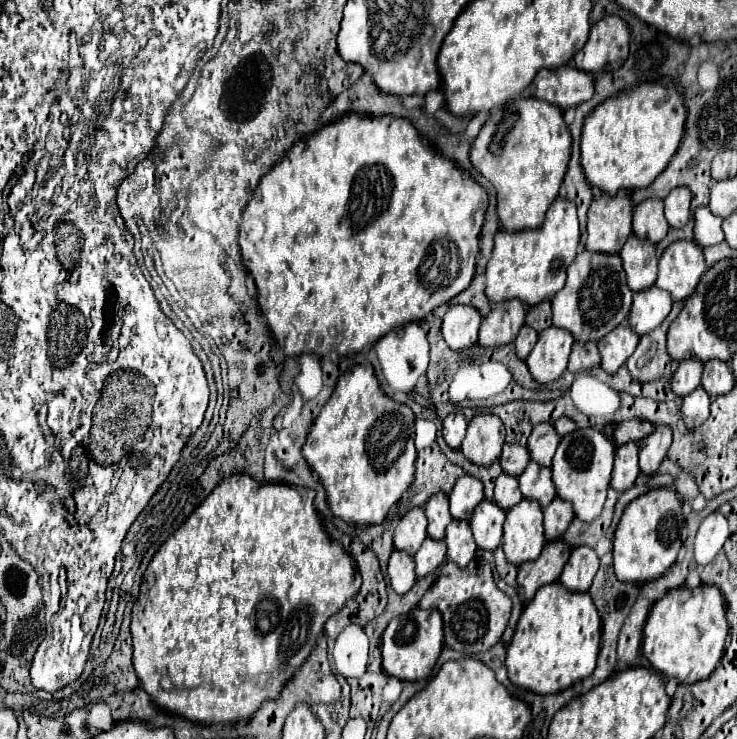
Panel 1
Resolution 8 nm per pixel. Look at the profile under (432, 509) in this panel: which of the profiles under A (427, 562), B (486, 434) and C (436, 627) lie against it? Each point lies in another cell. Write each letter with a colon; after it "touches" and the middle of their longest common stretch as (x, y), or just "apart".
A: touches (435, 538)
B: apart
C: apart

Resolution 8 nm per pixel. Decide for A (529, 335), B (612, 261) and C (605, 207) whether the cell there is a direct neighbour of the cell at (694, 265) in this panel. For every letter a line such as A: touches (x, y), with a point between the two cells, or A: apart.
A: apart
B: apart
C: apart

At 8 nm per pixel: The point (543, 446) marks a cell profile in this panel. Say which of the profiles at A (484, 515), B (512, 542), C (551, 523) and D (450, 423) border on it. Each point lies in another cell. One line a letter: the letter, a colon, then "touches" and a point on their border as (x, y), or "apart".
A: apart
B: apart
C: apart
D: apart

